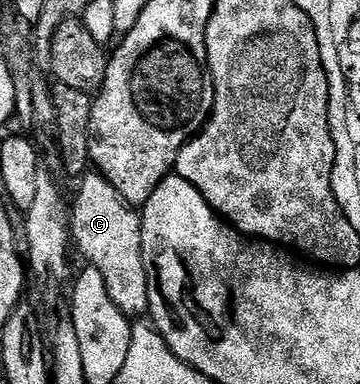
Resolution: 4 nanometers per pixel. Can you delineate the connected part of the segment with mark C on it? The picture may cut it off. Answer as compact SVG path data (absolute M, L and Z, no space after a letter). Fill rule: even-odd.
M91 174L91 176L86 176L82 180L82 185L78 188L78 193L74 196L74 206L72 202L72 211L68 216L68 225L70 230L70 235L72 237L73 247L78 248L78 252L87 261L85 262L89 267L96 269L100 275L104 278L106 283L106 293L112 298L112 302L115 306L122 311L128 318L134 318L137 312L145 313L150 306L150 299L148 298L148 282L146 281L146 271L144 270L144 258L142 257L142 217L131 205L127 204L123 200L122 196L119 195L118 191L108 183L102 176L97 174Z

